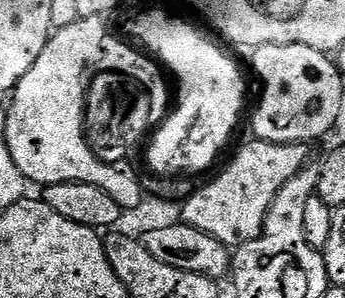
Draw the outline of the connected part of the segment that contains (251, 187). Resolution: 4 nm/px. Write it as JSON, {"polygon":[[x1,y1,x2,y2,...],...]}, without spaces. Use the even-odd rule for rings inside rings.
{"polygon":[[250,141,235,155,235,160,212,183,198,188,182,204,182,222,209,233,228,249,242,247,262,233,263,222,278,191,309,163,305,143,261,143]]}

